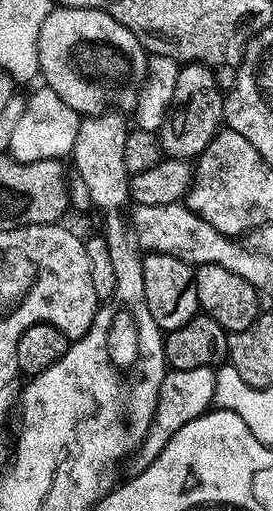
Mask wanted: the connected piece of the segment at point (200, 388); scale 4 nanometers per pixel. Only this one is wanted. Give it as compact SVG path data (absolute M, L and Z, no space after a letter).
M194 367L193 369L172 369L165 372L162 387L158 391L158 403L154 411L154 419L150 423L150 431L134 453L137 470L150 467L150 463L154 463L154 459L158 459L162 447L166 447L166 443L170 443L170 439L174 439L174 435L178 435L178 431L182 431L182 427L186 427L186 423L198 419L203 413L207 413L213 408L215 386L216 369Z

